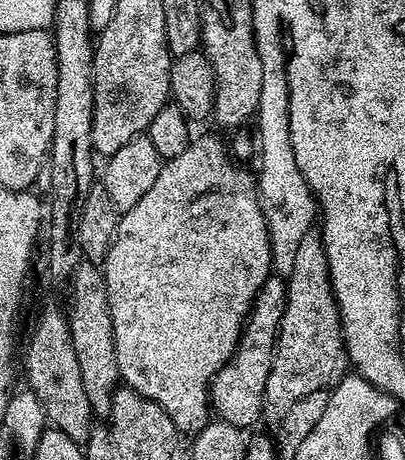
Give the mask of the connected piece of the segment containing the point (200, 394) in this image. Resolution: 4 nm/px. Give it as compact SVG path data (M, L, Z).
M196 136L190 145L181 151L181 155L168 157L159 166L157 180L153 187L141 195L140 201L132 209L126 210L119 218L119 226L115 229L115 237L107 252L107 258L101 266L103 278L107 284L109 295L109 315L113 319L113 343L117 351L117 367L122 384L128 389L136 389L145 399L157 403L169 419L173 419L176 429L183 435L200 433L209 420L209 390L211 381L217 371L235 353L239 336L243 333L243 324L251 313L252 303L257 294L273 273L271 260L271 240L265 223L265 215L259 206L257 181L246 173L233 160L228 146L215 137Z

